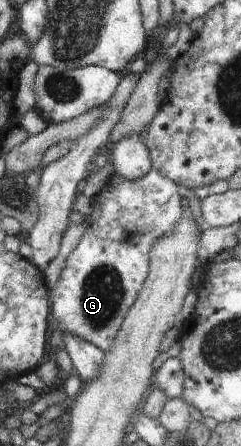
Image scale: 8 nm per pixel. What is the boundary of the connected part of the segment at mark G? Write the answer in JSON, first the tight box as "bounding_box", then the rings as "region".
{"bounding_box":[52,166,186,353],"region":[[[155,166],[141,181],[131,181],[116,174],[93,198],[94,210],[87,218],[87,233],[75,253],[69,257],[57,287],[52,290],[53,315],[61,325],[63,336],[71,331],[71,335],[87,339],[106,353],[113,351],[113,345],[149,279],[154,247],[184,220],[186,208],[181,198],[179,184]]]}

